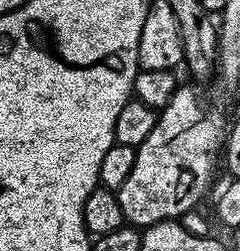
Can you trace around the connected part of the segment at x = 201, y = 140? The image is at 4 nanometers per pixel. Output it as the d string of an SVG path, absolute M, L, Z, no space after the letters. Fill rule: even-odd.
M185 84L178 85L168 104L158 111L156 124L147 134L147 139L137 147L135 165L131 173L117 191L117 199L128 225L148 228L155 223L174 221L193 209L206 194L213 178L215 154L223 146L223 126L221 118L213 110L205 110L205 102Z

